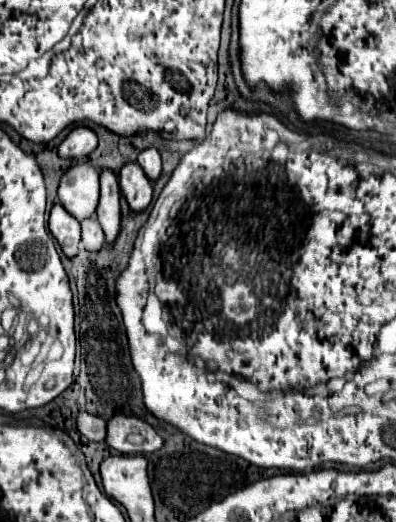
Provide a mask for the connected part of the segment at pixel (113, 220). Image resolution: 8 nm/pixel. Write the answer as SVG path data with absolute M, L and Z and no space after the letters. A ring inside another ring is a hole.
M110 169L100 171L100 201L96 215L106 233L106 241L116 239L120 231L120 187L118 177Z

